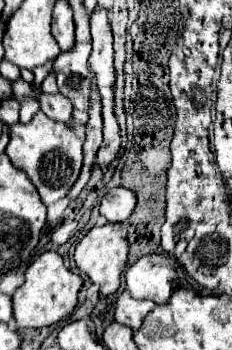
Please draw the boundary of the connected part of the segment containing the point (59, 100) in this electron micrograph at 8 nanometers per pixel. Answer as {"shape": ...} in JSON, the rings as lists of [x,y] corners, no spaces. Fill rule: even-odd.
{"shape":[[[42,93],[40,95],[40,109],[44,111],[44,115],[48,115],[56,121],[68,123],[72,119],[72,103],[62,93],[56,93],[56,95]]]}

